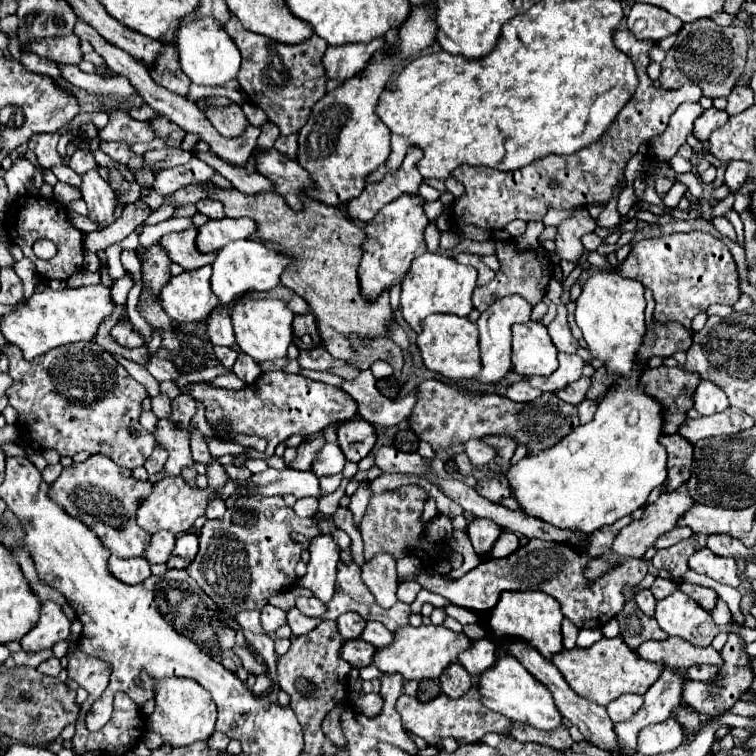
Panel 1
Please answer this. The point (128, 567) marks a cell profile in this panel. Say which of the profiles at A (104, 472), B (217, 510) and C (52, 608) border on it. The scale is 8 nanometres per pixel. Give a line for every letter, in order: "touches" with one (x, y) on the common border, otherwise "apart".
A: touches (128, 557)
B: apart
C: apart

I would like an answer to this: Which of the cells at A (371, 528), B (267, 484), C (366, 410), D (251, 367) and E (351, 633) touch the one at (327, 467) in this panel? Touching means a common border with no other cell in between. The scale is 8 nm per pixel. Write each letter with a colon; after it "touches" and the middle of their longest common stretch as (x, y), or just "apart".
A: apart
B: touches (315, 473)
C: apart
D: apart
E: apart

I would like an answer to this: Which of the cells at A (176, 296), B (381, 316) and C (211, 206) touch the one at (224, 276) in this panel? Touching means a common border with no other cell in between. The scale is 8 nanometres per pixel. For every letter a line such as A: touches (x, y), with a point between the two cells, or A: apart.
A: touches (211, 286)
B: touches (279, 251)
C: apart

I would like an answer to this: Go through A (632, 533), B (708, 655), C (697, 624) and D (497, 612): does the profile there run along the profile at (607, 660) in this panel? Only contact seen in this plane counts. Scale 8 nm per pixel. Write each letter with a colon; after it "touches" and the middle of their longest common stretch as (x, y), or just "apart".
A: apart
B: touches (649, 660)
C: apart
D: touches (556, 653)

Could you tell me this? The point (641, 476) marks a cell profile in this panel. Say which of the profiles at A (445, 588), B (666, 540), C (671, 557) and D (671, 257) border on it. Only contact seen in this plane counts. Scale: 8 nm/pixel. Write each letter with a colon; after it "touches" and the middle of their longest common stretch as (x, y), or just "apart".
A: touches (599, 527)
B: apart
C: apart
D: touches (632, 278)

